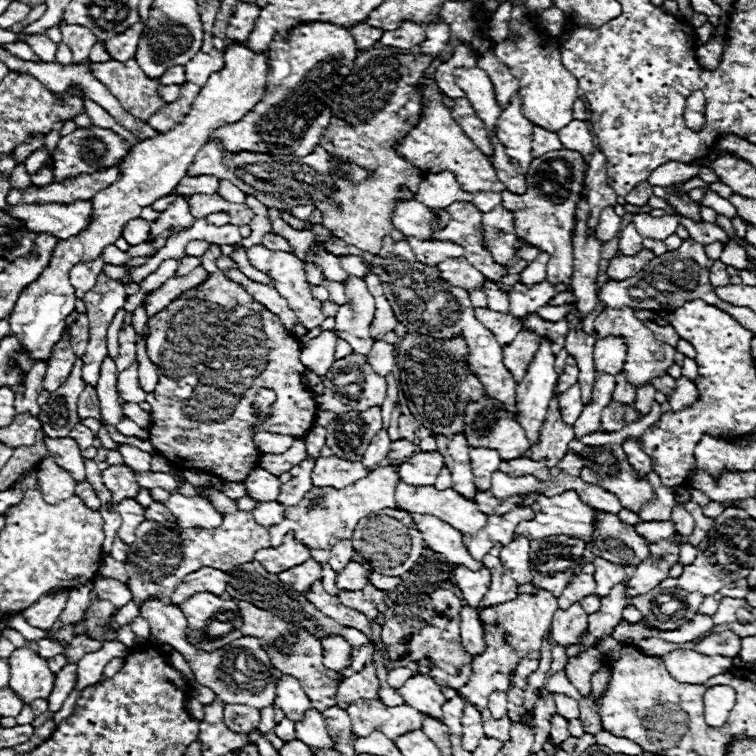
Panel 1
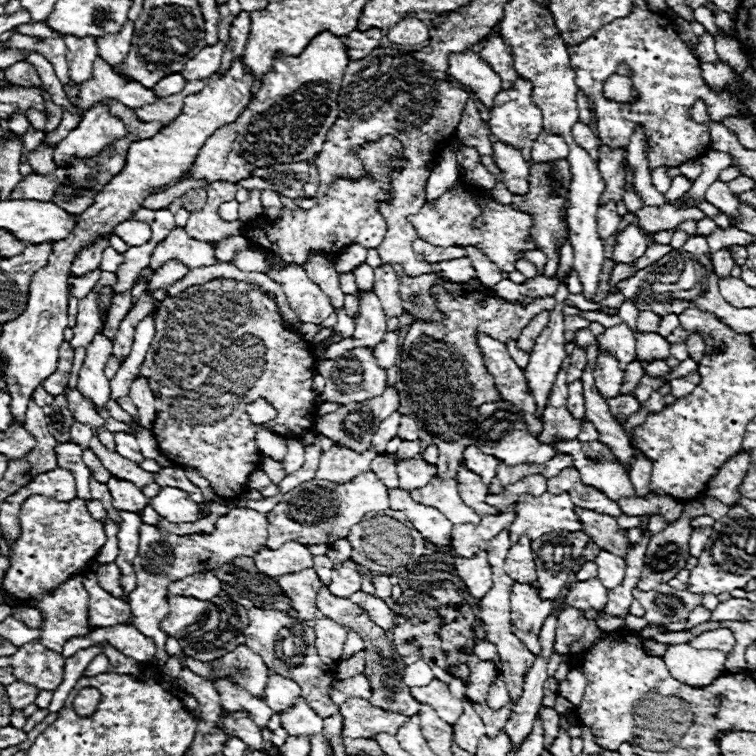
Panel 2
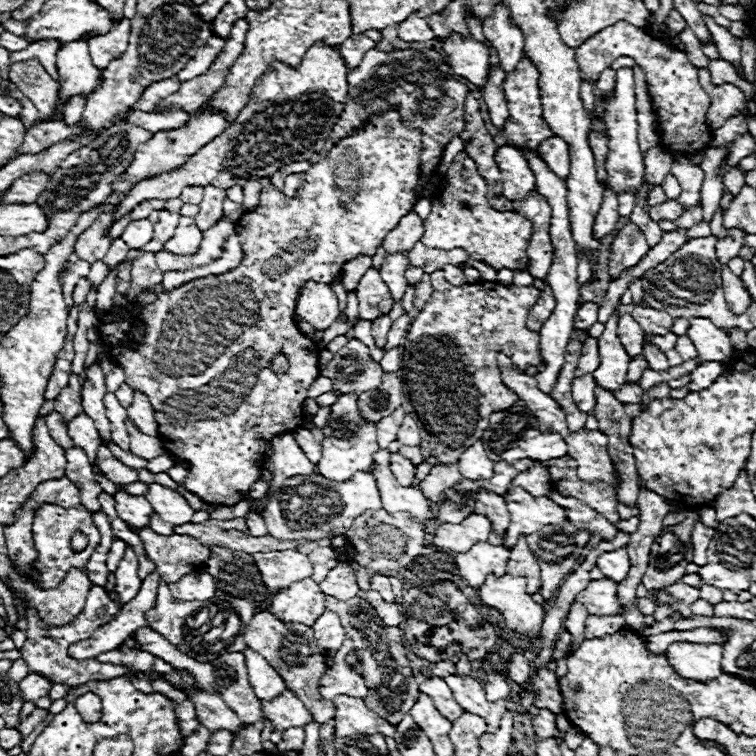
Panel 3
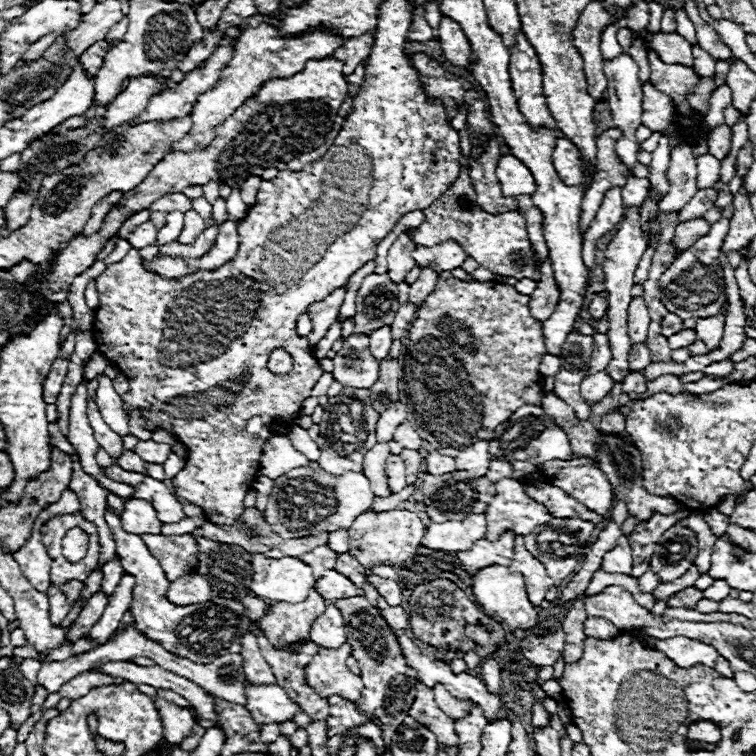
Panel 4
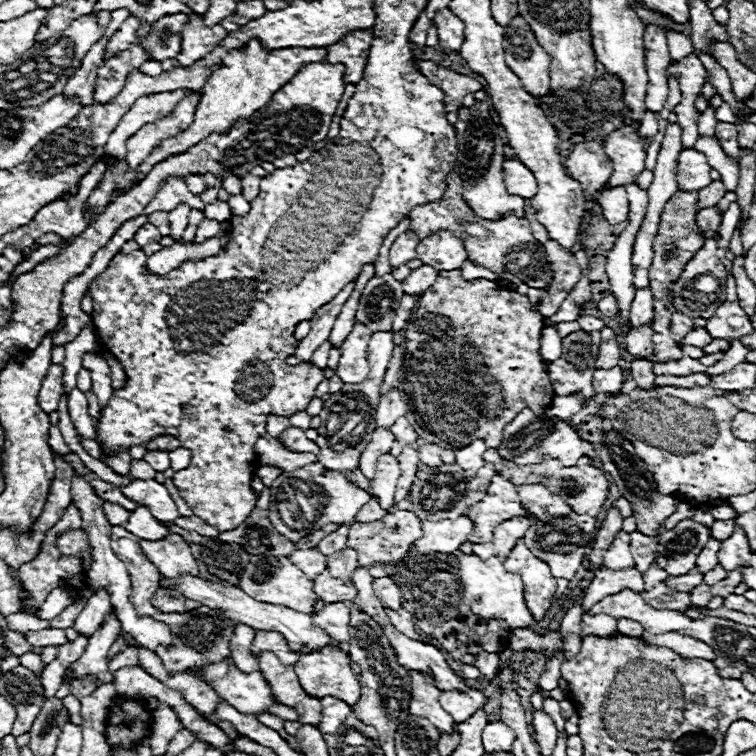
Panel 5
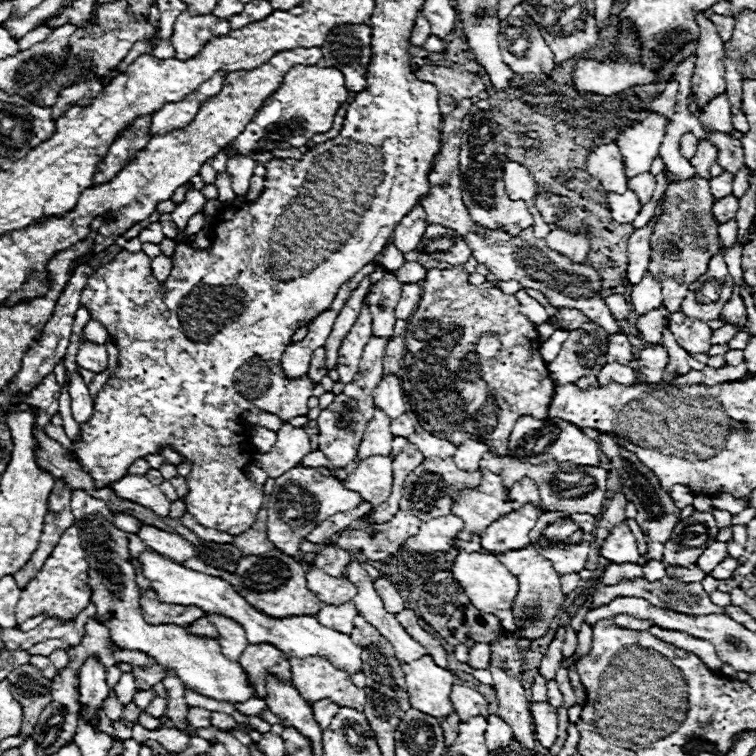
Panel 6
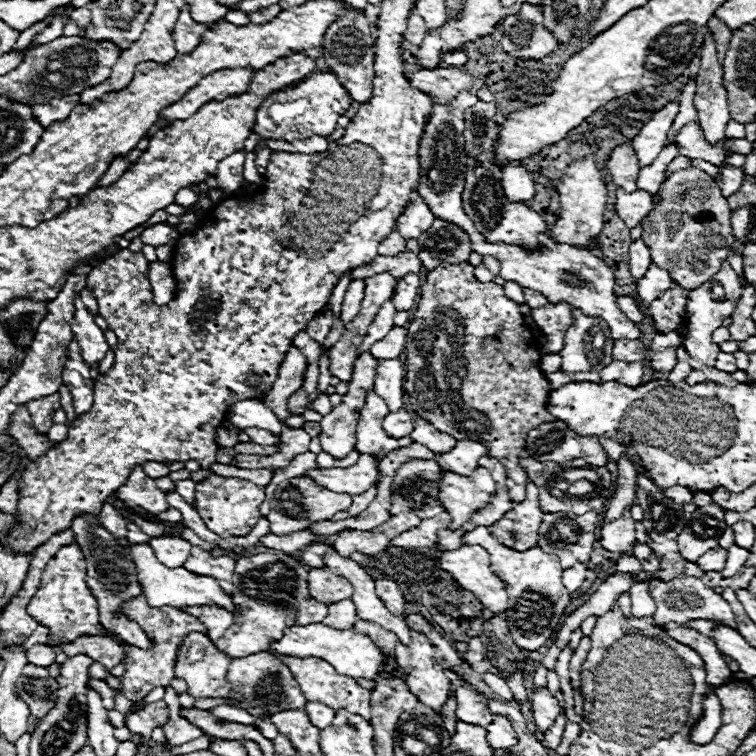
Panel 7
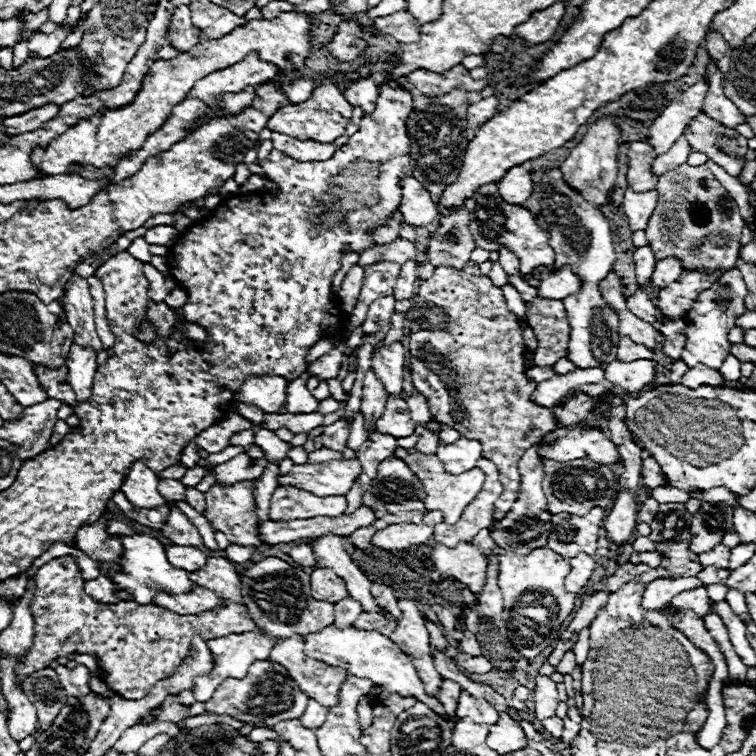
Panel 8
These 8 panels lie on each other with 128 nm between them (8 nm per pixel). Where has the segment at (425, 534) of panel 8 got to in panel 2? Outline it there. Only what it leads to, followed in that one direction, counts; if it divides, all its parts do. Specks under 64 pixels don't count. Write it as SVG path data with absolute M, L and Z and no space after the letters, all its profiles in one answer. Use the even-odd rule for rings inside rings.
M510 506L502 514L482 516L480 526L474 524L456 524L452 530L452 548L458 556L470 558L480 550L488 548L488 542L502 530L508 530L510 524L516 520L514 506Z

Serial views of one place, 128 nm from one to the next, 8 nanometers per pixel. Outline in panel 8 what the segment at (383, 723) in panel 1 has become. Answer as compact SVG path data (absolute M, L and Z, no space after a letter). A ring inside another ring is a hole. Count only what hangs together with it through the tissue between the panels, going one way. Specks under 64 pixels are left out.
M310 698L304 714L300 716L300 722L302 722L306 728L318 728L318 726L324 724L326 716L328 716L328 708Z

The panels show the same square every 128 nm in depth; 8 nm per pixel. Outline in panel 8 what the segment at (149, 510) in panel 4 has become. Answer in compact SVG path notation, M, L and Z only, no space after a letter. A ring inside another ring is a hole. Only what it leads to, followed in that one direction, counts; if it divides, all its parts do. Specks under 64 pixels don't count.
M164 546L166 548L166 558L170 560L170 564L174 564L174 568L182 568L188 572L194 572L198 568L204 566L206 562L206 554L200 552L194 546Z

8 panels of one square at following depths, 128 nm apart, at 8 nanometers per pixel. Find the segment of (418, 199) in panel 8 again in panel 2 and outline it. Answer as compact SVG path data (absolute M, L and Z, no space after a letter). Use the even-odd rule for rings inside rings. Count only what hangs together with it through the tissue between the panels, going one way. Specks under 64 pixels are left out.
M382 264L380 268L374 270L374 292L380 298L386 320L390 320L394 316L396 318L402 316L400 294L398 294L398 278L388 264Z

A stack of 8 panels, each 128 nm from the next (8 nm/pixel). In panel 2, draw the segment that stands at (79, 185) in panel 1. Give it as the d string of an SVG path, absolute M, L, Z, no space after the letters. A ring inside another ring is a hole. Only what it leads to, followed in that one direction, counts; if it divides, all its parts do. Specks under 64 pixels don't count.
M56 168L48 176L36 176L30 174L28 178L20 180L18 186L12 190L10 198L12 200L40 200L40 202L50 202L54 198L54 192L58 192L58 186L66 182L66 168Z

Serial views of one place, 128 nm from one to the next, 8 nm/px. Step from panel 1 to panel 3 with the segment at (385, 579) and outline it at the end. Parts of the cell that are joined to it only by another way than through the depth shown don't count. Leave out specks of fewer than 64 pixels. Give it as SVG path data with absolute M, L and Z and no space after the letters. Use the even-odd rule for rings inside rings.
M382 574L372 576L370 588L376 590L376 592L380 592L380 596L382 596L386 602L394 602L394 594L392 594L392 586L390 586L390 578L388 578L388 576L382 576Z

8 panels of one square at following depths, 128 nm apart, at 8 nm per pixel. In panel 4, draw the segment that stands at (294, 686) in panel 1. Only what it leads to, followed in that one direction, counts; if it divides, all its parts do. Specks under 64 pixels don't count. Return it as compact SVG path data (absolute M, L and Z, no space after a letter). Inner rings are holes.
M248 630L242 638L242 658L244 658L244 662L242 662L244 674L250 684L276 684L272 668L262 658L252 630Z

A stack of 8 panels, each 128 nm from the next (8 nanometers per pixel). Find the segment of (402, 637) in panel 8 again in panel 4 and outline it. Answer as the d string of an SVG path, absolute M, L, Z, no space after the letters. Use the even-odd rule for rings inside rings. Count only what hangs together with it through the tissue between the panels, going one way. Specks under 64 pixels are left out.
M416 684L416 698L408 712L420 724L426 724L430 732L434 732L436 740L444 748L452 748L458 744L458 736L454 732L454 720L448 718L434 702L434 692L424 684Z

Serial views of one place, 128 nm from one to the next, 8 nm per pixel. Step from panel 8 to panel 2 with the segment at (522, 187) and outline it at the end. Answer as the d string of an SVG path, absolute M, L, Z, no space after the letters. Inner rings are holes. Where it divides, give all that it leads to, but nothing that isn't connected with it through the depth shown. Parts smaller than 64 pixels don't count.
M496 142L494 160L496 160L496 166L502 170L502 182L506 184L506 188L514 194L526 194L530 168L522 160L520 152L504 142Z

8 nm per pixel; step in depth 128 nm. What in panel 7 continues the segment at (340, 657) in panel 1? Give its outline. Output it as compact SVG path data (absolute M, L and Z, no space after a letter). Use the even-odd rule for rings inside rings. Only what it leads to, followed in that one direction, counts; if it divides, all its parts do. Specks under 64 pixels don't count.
M340 600L338 604L328 606L328 614L326 614L326 620L322 624L330 626L330 628L338 628L338 630L350 630L356 620L358 620L358 616L356 616L354 602Z

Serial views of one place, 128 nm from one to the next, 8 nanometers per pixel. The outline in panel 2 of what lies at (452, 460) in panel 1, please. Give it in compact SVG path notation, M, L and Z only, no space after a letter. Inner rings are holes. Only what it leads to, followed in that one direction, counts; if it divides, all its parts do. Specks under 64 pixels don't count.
M464 462L458 466L456 482L458 482L458 494L460 494L460 498L464 500L464 504L468 504L470 508L474 508L480 516L500 512L500 510L496 510L496 508L490 508L490 506L484 502L484 496L488 494L488 488L482 484L482 480L480 480L478 474L474 474L474 472L470 472L470 470L466 468Z

